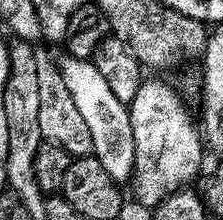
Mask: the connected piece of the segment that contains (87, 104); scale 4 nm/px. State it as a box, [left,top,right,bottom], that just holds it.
[57,54,136,184]

